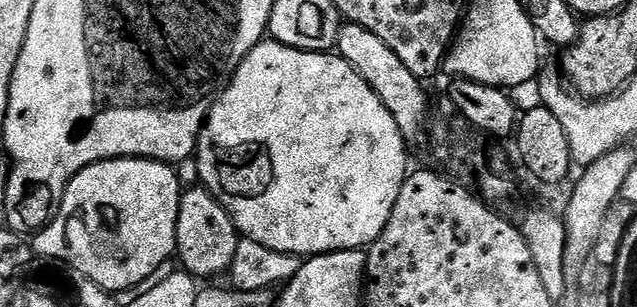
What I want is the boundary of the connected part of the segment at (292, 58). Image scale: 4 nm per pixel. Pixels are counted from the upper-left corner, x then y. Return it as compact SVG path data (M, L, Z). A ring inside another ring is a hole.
M274 41L259 42L241 61L241 65L231 78L231 84L222 91L219 99L211 106L203 132L199 134L197 158L199 160L199 181L207 188L207 192L229 213L236 231L245 239L252 239L267 249L277 253L295 254L302 257L327 255L331 251L358 251L370 248L371 244L381 237L385 225L389 221L389 213L393 213L393 205L397 205L397 193L401 193L401 185L408 177L407 150L409 144L404 139L401 129L397 129L397 121L393 121L393 113L385 109L381 97L353 69L349 61L345 61L337 53L321 51L302 51L286 47Z

